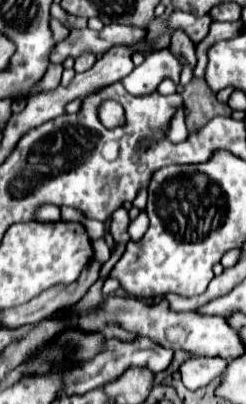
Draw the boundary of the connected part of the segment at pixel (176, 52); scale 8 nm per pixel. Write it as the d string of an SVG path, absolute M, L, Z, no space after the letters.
M175 30L171 36L171 52L175 58L185 56L187 62L191 66L195 66L197 58L195 58L195 42L191 42L191 38L185 34L185 30Z

